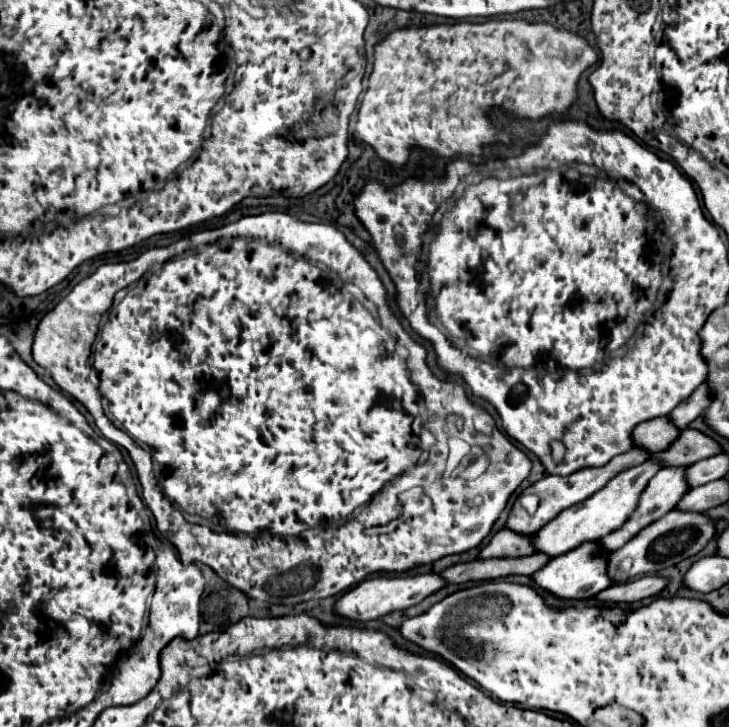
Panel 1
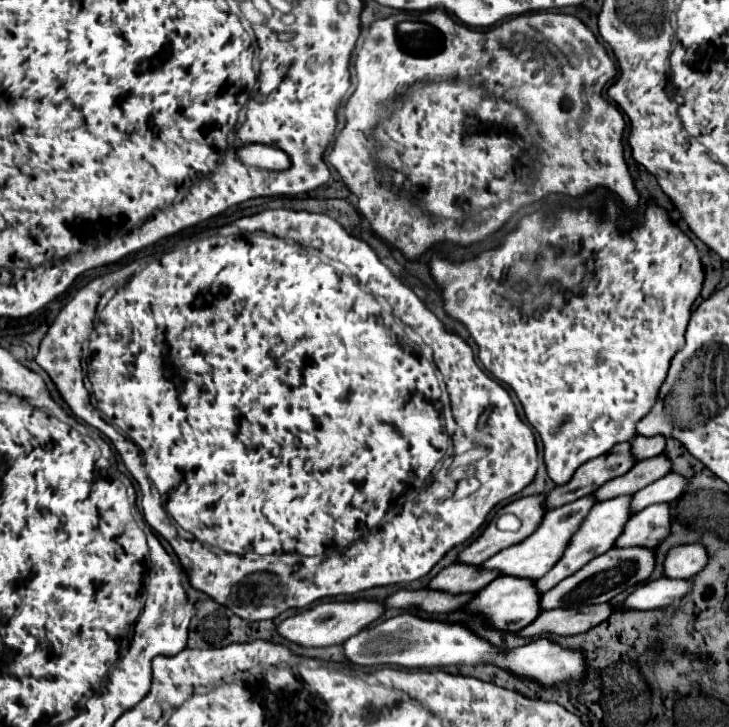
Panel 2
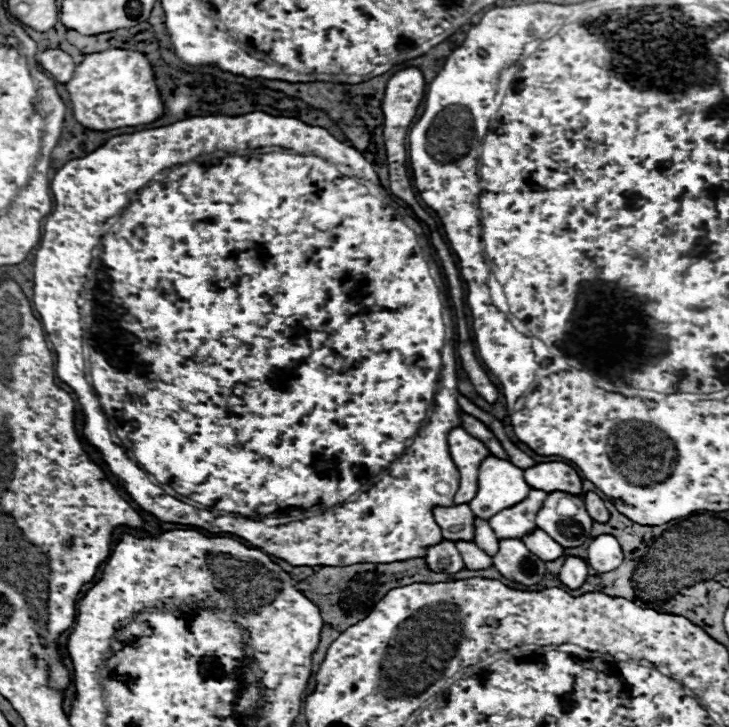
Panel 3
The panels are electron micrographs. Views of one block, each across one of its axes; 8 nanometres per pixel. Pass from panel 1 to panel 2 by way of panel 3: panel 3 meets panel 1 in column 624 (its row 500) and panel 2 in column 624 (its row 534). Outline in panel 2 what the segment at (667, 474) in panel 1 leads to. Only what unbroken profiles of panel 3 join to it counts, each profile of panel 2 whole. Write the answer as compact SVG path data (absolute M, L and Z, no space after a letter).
M618 496L616 500L606 500L606 502L598 502L592 506L592 510L588 512L588 516L584 518L584 522L580 524L578 532L572 536L572 540L568 542L568 548L564 550L562 558L554 564L554 568L542 576L540 580L536 580L536 590L538 592L548 592L550 588L554 588L560 580L564 580L566 576L572 576L574 572L578 572L582 566L586 566L590 560L594 560L596 556L608 552L614 546L614 540L620 536L620 530L624 530L624 524L630 518L630 508L628 508L628 496Z

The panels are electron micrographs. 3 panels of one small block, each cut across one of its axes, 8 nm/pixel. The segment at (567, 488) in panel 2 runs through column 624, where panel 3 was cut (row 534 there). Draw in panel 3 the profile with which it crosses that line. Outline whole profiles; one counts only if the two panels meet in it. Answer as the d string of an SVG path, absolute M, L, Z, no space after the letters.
M468 504L458 506L434 506L434 520L438 522L444 538L472 540L474 538L474 514Z

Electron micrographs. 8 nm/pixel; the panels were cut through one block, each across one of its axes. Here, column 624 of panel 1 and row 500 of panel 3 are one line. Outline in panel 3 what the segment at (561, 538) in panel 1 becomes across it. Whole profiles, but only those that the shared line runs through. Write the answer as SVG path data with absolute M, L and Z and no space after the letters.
M488 456L478 470L478 492L468 502L474 516L490 518L504 506L514 506L528 496L530 486L524 480L524 472L512 462Z

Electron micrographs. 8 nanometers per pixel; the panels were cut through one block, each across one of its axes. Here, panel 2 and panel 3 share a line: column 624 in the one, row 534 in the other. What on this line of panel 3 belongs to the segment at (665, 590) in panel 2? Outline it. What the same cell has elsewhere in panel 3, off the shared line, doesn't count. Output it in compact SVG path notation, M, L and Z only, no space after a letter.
M600 534L600 536L592 538L586 560L594 570L604 572L604 570L614 570L616 566L620 566L620 562L624 560L624 554L614 536Z

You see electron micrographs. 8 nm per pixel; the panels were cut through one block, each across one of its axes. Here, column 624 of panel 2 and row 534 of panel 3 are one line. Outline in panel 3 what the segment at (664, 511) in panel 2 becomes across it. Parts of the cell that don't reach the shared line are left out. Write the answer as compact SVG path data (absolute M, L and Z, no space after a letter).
M534 528L530 534L526 534L524 538L522 538L522 542L526 544L526 548L532 552L532 554L536 554L540 560L544 560L544 562L550 562L550 560L556 560L556 558L560 558L562 556L562 552L564 552L564 548L558 544L558 542L554 542L544 530L540 530L540 528Z

